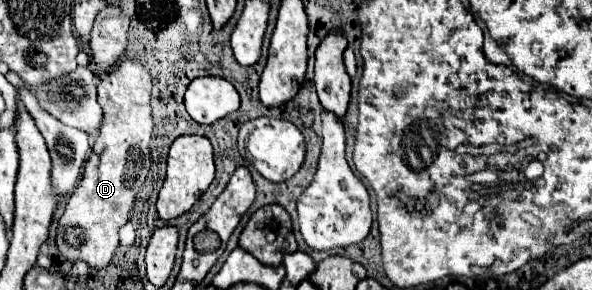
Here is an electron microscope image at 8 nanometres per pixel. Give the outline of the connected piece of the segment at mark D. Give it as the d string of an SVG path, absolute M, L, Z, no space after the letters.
M127 58L117 68L101 76L97 84L97 98L103 108L101 132L95 140L93 154L85 164L83 178L59 218L57 248L69 262L79 258L99 270L111 262L119 246L117 232L129 220L135 194L149 172L149 140L153 132L149 108L151 74L141 62Z

